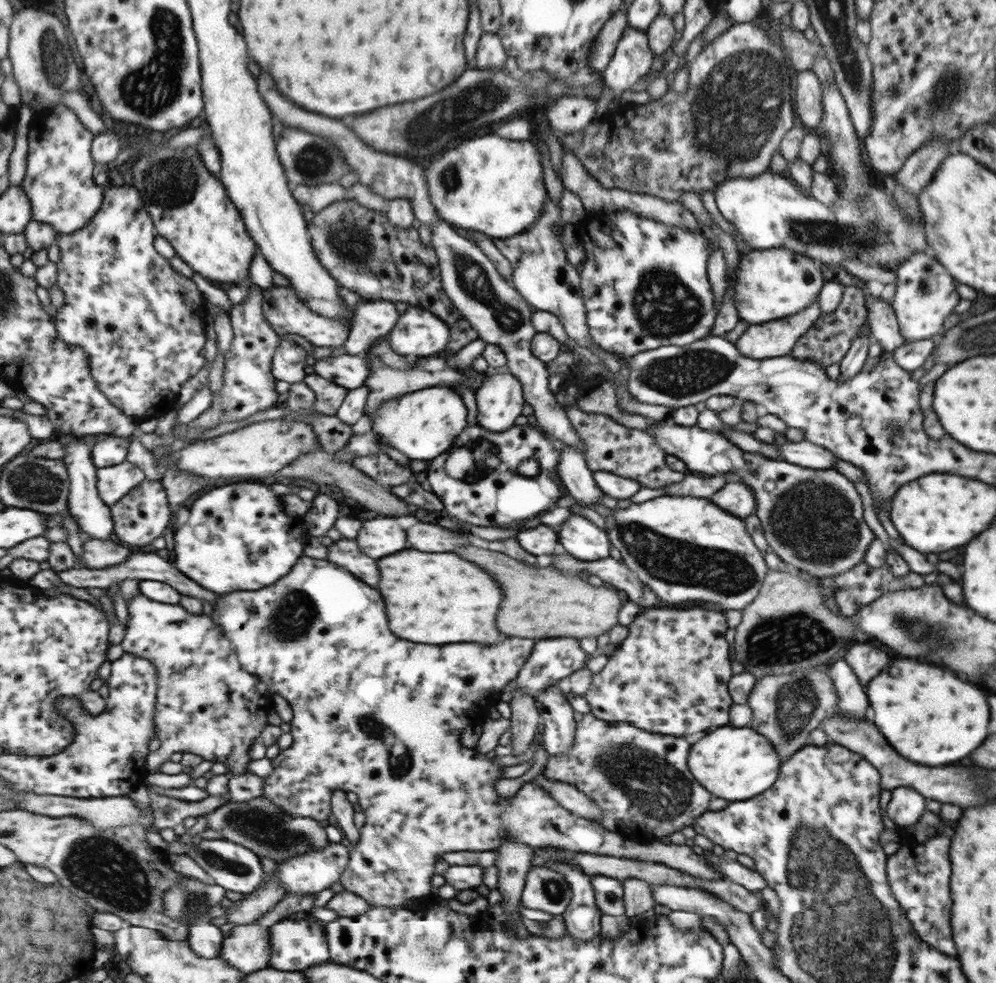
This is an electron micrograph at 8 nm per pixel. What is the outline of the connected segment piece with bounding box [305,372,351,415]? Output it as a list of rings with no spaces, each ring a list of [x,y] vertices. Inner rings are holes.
[[[318,372],[308,375],[305,382],[317,392],[318,400],[314,408],[317,414],[337,415],[351,391]]]

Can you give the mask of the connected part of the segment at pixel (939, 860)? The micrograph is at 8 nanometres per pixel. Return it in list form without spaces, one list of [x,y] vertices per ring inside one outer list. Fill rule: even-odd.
[[[947,826],[942,834],[934,835],[922,843],[922,848],[914,846],[914,856],[912,856],[914,862],[900,862],[901,849],[899,848],[896,853],[890,855],[887,868],[891,891],[907,912],[907,918],[911,920],[919,937],[941,954],[956,958],[958,948],[953,940],[951,927],[952,897],[949,885],[951,866],[949,852],[952,834],[954,830]]]

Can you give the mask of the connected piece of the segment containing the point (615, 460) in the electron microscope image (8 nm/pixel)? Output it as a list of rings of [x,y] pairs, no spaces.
[[[576,402],[566,406],[565,413],[585,444],[585,460],[588,468],[593,471],[606,471],[624,478],[633,478],[648,488],[664,488],[667,484],[685,479],[682,472],[671,469],[666,464],[667,452],[648,431],[628,428],[606,415],[587,413]]]

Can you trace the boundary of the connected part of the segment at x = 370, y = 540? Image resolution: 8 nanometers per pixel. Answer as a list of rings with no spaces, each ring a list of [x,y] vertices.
[[[396,517],[366,520],[359,532],[355,541],[358,546],[362,544],[361,552],[366,552],[366,556],[382,558],[400,552],[404,548],[410,548],[406,540],[406,532],[398,524]]]

